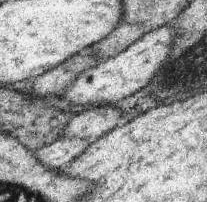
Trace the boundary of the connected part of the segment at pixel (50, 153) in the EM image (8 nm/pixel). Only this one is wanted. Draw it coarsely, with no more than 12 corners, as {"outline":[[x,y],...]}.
{"outline":[[62,137],[35,150],[50,169],[69,166],[88,149],[88,138]]}

